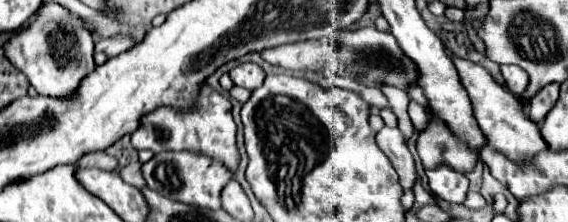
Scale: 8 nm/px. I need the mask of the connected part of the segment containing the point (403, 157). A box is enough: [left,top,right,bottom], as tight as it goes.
[377,127,417,189]

